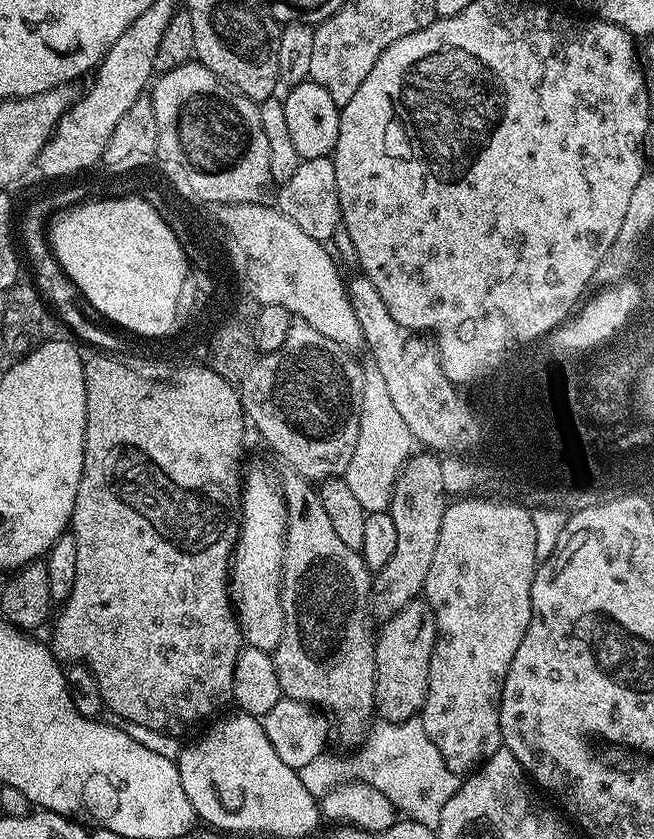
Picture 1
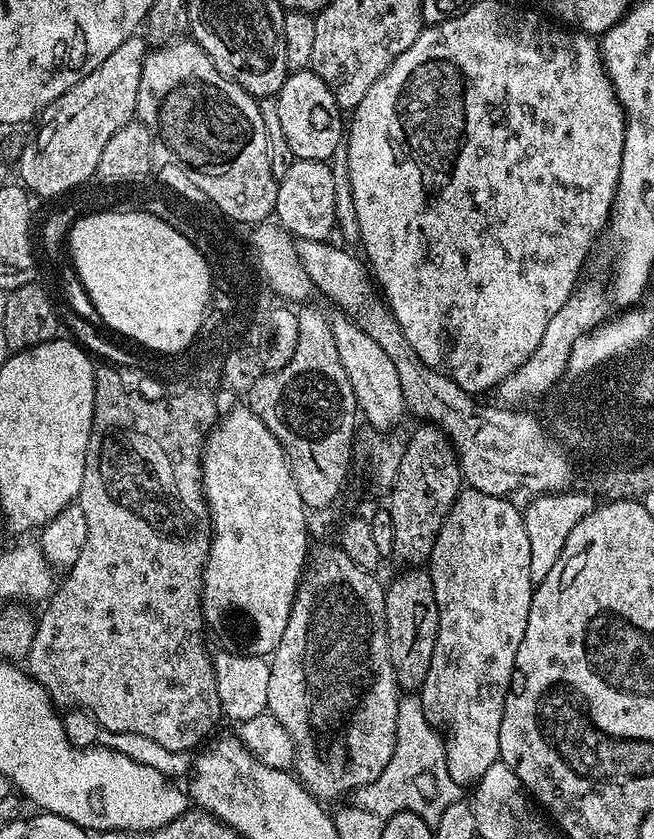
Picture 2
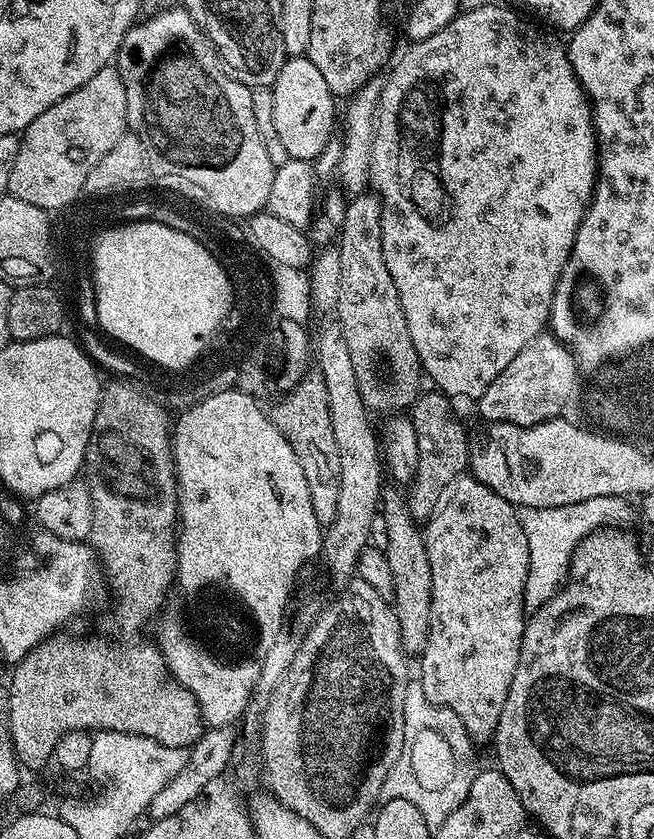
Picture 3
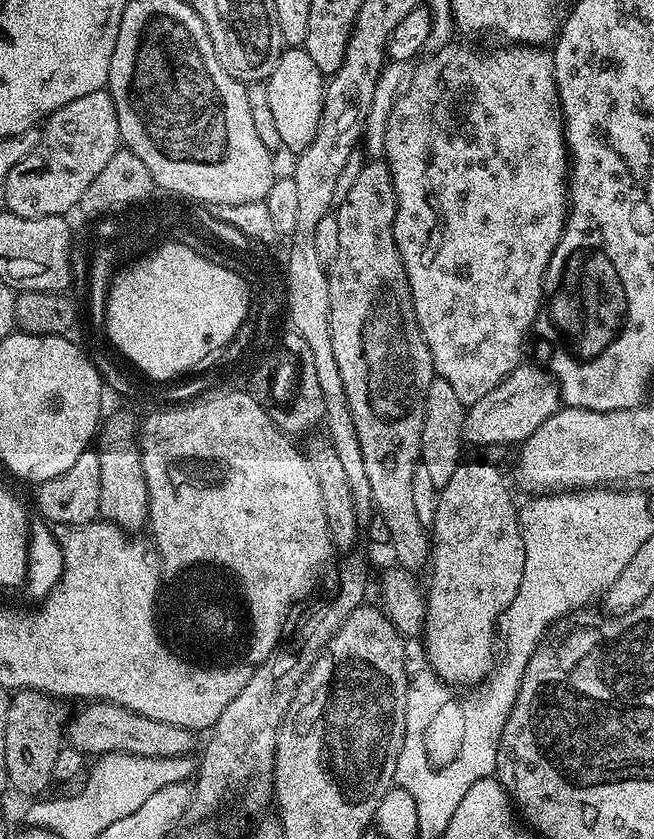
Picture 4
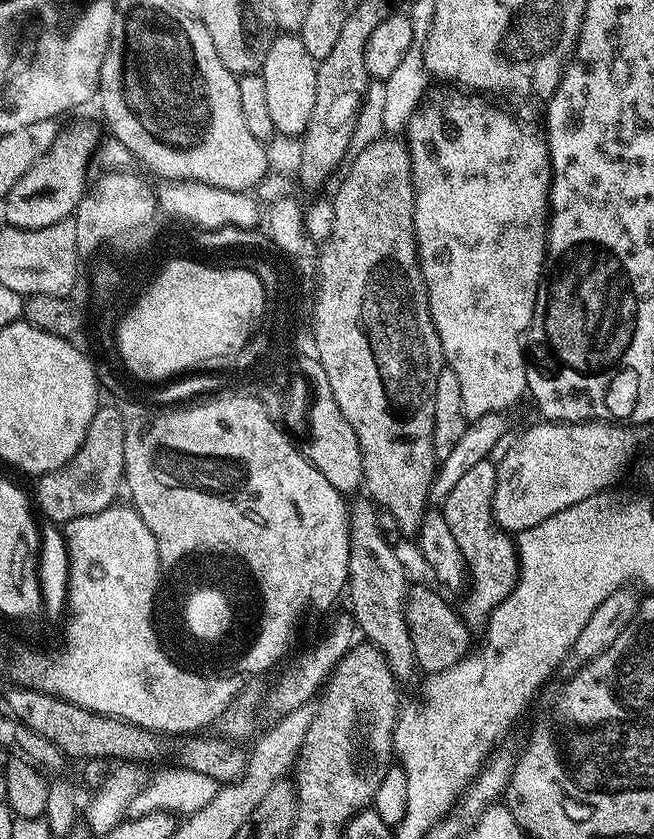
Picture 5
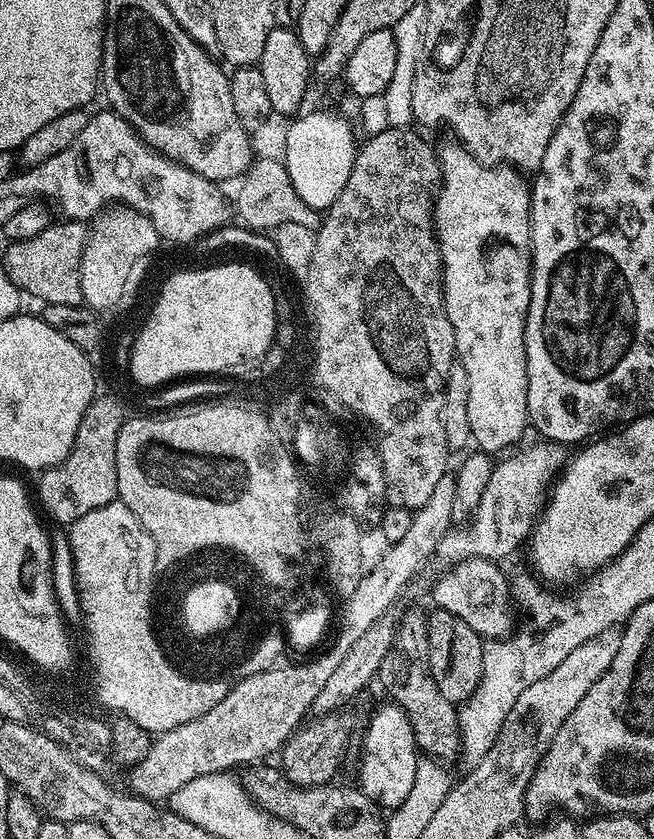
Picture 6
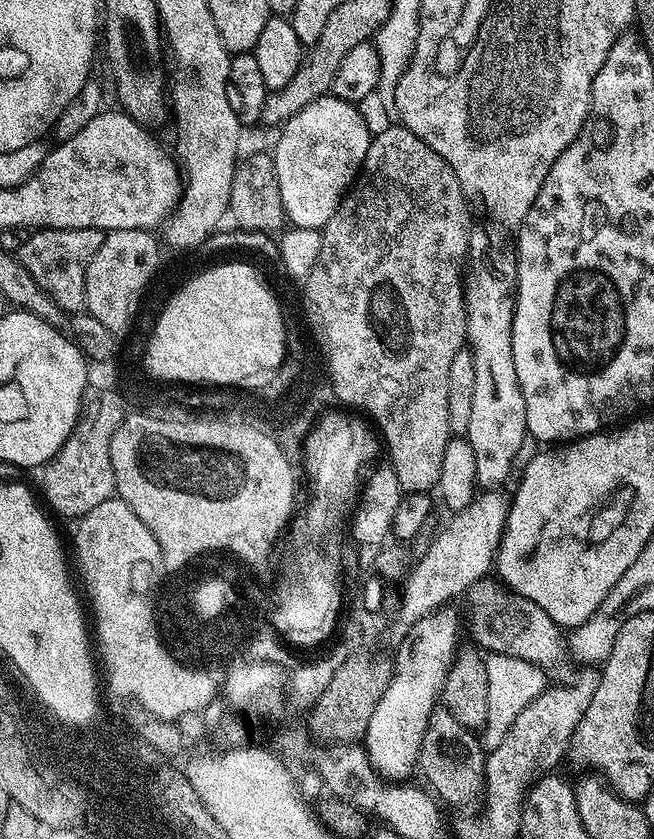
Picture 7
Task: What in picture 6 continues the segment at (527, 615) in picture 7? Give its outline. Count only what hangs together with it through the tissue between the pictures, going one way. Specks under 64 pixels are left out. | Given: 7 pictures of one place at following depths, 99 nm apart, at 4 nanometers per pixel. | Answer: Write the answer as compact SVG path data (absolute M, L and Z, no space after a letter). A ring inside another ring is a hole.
M467 557L457 561L453 570L442 575L432 590L432 598L441 610L458 616L483 639L505 639L512 631L512 616L508 613L511 606L511 583L509 577L499 569L495 561Z

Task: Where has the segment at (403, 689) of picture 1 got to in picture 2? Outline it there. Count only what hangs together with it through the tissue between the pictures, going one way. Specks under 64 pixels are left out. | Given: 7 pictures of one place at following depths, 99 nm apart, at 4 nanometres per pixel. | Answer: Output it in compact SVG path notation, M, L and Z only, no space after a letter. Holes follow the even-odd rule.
M420 566L400 571L404 572L398 573L392 581L387 581L384 589L388 653L401 689L419 690L424 684L426 670L430 670L430 658L434 658L434 642L440 621L438 606L434 598L431 571Z

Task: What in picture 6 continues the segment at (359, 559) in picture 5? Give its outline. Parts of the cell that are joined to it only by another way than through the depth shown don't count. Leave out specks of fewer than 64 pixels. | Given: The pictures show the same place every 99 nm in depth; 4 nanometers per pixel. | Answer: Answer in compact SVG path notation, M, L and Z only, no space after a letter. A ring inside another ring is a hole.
M412 608L404 617L399 617L398 627L396 629L396 637L390 646L390 650L386 654L386 658L382 662L378 673L379 683L384 683L384 688L389 692L391 703L399 705L401 709L408 715L412 729L414 730L414 738L416 739L416 747L425 757L431 758L437 762L444 762L452 755L461 751L460 746L460 717L458 715L457 705L446 701L442 698L442 693L438 690L438 685L434 682L434 677L430 670L430 646L428 645L428 621L425 613L422 614L418 609Z

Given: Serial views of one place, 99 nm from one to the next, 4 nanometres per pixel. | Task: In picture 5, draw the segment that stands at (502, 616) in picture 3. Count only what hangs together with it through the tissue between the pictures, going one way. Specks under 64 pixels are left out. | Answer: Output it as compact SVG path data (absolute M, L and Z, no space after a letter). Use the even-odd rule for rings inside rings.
M491 459L477 462L466 475L450 490L450 494L442 502L442 513L447 526L454 534L454 540L458 544L458 549L462 552L464 565L467 568L467 575L470 577L470 586L472 584L472 597L464 604L462 608L462 617L469 629L480 630L488 623L488 616L495 608L505 600L514 590L520 573L520 558L516 555L516 542L509 533L503 528L499 528L494 518L492 509L492 499L496 489L496 464Z

